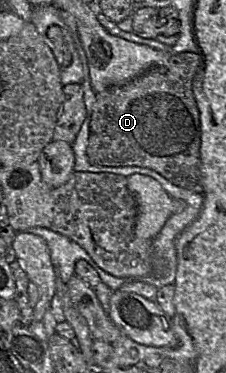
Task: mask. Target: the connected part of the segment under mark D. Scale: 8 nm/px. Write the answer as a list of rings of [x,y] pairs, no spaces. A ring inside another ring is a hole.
[[[182,52],[174,53],[162,64],[156,65],[145,71],[141,75],[135,77],[134,79],[121,84],[108,88],[107,90],[96,93],[96,102],[94,104],[91,121],[89,127],[89,139],[87,145],[87,156],[89,162],[98,167],[144,167],[156,171],[168,181],[174,185],[196,192],[198,194],[204,194],[204,183],[201,172],[201,124],[200,124],[200,114],[193,93],[193,79],[196,76],[202,65],[202,56],[200,53],[192,52]]]

